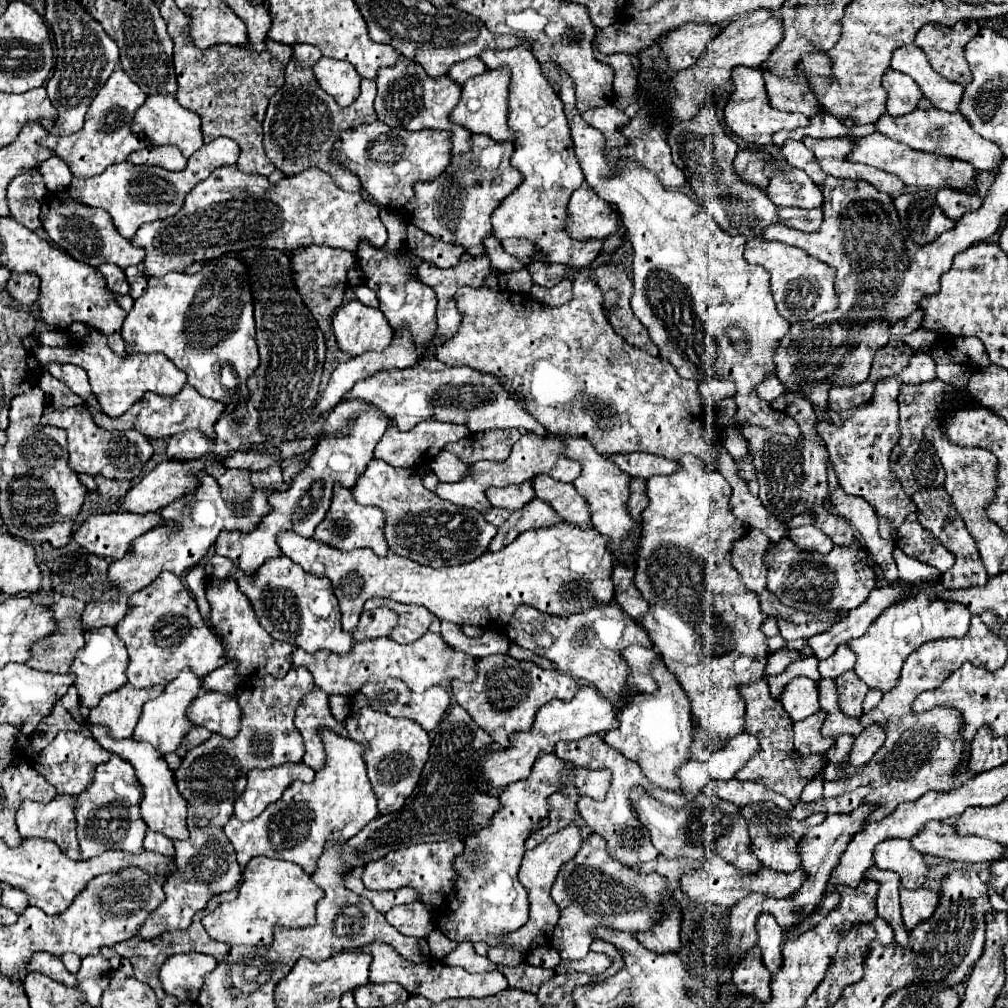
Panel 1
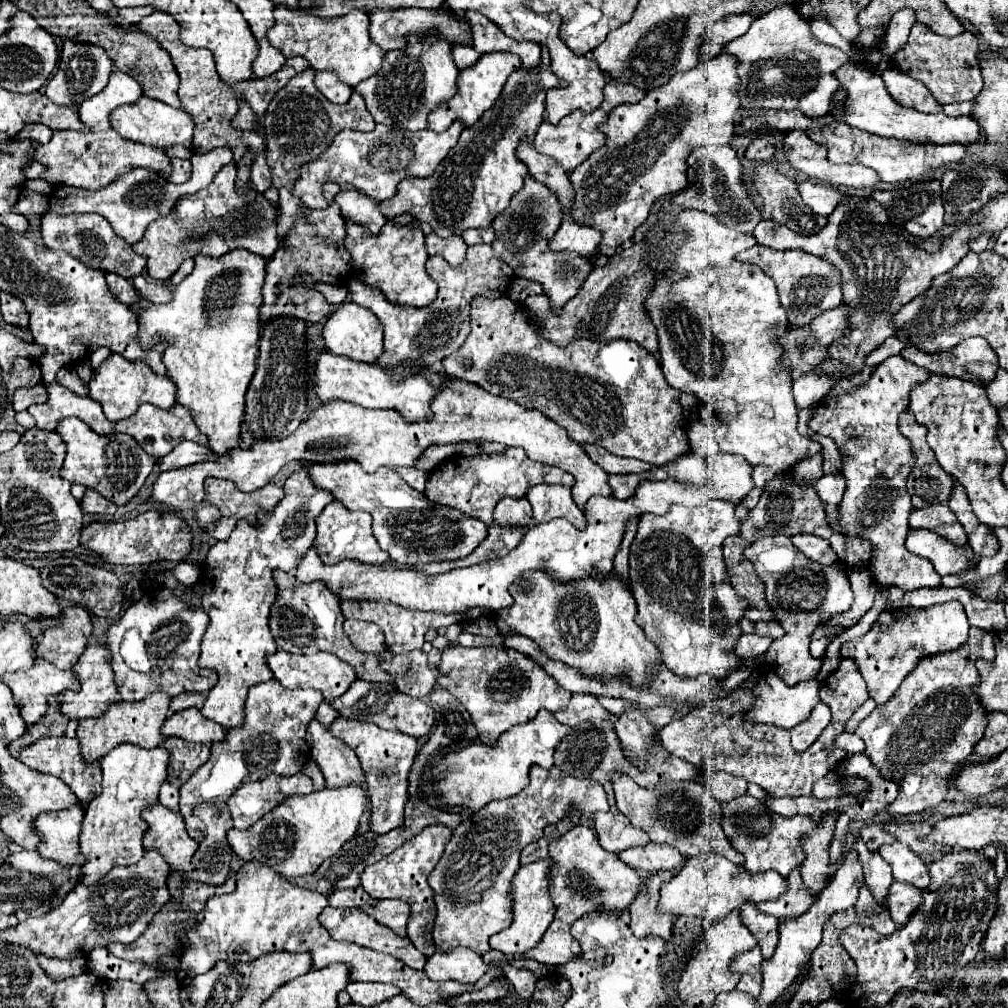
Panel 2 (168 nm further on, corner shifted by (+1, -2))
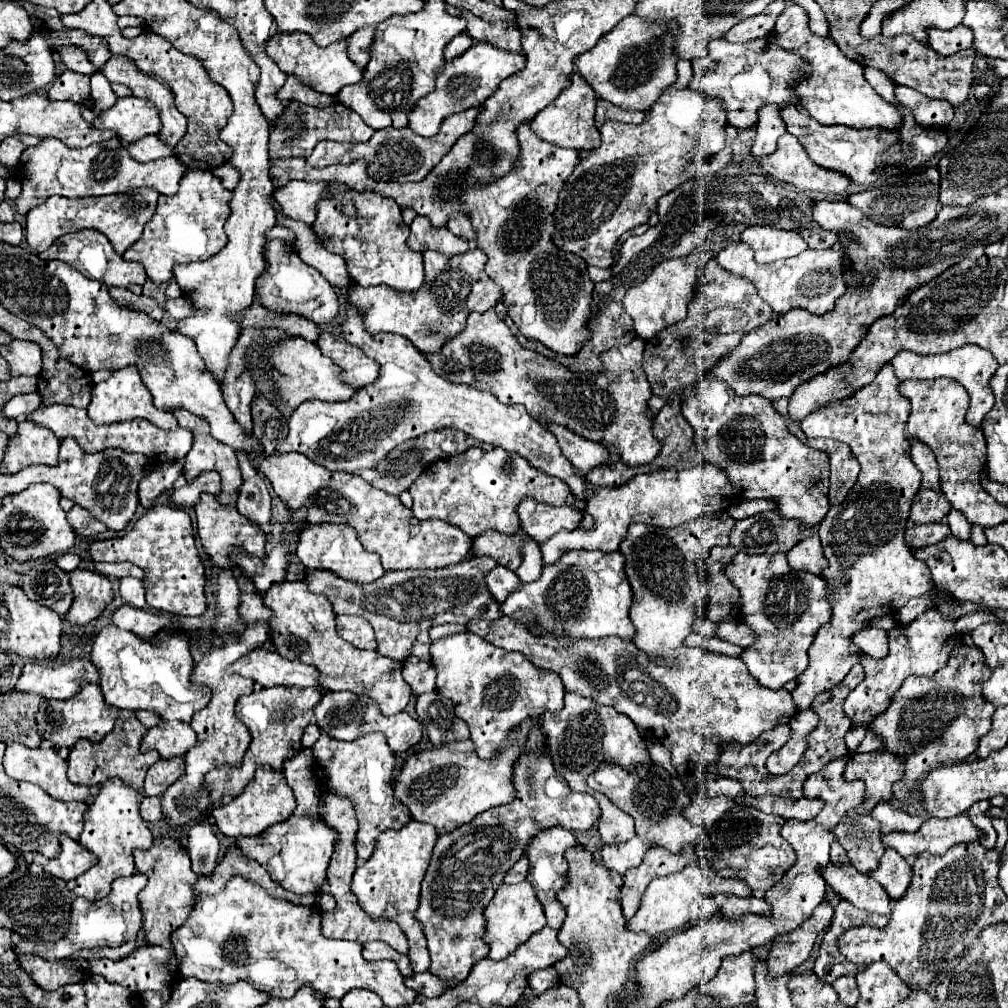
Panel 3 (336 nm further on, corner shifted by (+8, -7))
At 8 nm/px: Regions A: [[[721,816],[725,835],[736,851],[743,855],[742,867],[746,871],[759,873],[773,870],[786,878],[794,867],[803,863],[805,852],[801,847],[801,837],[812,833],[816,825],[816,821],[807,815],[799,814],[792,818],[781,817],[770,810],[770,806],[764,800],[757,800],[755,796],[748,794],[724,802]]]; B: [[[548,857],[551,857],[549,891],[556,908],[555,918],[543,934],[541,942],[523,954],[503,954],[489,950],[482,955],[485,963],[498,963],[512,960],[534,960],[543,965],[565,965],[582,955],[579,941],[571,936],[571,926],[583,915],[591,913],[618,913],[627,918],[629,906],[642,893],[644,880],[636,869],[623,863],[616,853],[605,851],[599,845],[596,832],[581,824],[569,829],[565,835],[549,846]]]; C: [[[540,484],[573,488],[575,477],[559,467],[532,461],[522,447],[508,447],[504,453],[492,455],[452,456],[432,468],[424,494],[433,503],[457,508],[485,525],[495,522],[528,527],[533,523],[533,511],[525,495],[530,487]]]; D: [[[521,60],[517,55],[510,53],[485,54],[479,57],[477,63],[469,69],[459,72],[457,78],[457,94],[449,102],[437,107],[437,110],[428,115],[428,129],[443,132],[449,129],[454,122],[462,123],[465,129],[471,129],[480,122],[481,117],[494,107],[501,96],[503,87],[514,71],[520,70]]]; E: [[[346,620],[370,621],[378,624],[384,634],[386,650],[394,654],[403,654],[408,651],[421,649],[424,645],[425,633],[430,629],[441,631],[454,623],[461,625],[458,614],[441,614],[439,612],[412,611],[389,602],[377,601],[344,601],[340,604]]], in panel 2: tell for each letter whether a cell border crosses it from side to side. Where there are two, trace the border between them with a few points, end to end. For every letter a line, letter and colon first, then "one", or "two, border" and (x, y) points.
A: one
B: one
C: two, border (524, 497), (504, 496), (493, 509), (492, 519), (494, 521)
D: one
E: one

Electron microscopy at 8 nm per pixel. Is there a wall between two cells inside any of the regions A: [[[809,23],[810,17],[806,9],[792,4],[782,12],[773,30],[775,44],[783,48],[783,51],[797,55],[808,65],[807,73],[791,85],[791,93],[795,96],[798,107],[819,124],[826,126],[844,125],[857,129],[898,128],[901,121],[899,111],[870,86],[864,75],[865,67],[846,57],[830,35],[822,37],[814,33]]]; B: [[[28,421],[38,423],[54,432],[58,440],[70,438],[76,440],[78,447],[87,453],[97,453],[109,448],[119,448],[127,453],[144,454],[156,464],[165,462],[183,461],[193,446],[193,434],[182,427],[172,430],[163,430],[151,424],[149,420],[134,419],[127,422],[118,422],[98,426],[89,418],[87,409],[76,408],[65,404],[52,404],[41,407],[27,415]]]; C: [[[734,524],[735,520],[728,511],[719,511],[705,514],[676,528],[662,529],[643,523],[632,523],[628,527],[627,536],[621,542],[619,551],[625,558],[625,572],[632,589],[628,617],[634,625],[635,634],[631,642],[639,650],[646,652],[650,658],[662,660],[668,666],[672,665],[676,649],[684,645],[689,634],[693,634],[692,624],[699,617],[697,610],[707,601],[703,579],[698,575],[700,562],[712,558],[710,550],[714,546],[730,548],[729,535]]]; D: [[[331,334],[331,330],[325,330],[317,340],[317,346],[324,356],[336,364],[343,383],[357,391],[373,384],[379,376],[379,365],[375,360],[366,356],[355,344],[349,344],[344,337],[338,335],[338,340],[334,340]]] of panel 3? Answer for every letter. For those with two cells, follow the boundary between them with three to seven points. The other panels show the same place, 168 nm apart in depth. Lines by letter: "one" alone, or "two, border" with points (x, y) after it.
A: one
B: one
C: one
D: one

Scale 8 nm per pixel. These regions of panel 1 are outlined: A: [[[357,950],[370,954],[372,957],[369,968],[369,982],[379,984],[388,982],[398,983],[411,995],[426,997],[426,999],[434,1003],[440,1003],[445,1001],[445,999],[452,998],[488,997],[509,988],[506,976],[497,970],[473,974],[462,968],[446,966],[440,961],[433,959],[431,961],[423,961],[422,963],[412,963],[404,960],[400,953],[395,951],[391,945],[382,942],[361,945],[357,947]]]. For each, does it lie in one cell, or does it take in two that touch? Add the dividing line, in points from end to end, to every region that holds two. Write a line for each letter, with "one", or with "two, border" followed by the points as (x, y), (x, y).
A: one

